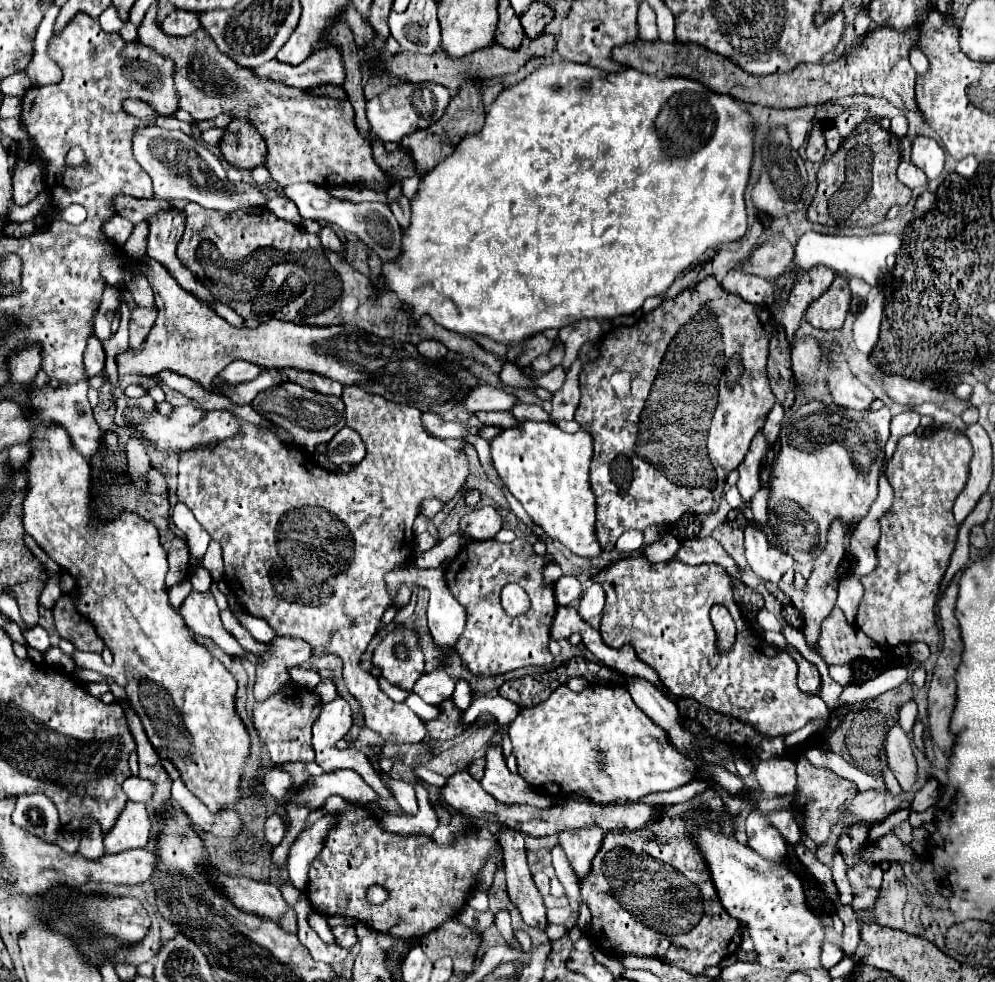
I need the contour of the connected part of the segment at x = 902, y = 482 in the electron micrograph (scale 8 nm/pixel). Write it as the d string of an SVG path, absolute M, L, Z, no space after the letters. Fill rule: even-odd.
M937 428L929 434L907 434L897 442L897 450L887 464L893 506L879 520L881 536L875 546L879 564L871 574L859 578L865 592L855 622L881 648L893 648L901 642L925 642L933 654L939 650L933 608L939 582L955 548L959 528L951 508L965 486L971 456L969 438L951 428Z

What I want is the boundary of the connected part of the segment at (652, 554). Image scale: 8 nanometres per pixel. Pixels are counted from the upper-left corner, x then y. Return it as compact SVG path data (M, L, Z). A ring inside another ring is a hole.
M663 536L661 540L645 546L643 556L651 562L669 562L677 556L679 548L681 548L681 544L673 536Z

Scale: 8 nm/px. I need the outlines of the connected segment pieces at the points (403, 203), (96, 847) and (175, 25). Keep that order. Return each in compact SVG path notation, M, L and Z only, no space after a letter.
M399 196L395 202L389 204L389 208L395 214L397 222L401 224L401 228L407 228L407 224L409 224L409 198Z
M93 824L91 828L87 828L81 836L79 842L79 854L83 854L85 858L97 858L101 854L105 854L105 846L103 846L103 834L99 824Z
M173 10L159 26L167 36L189 36L199 28L199 20L195 20L197 14Z

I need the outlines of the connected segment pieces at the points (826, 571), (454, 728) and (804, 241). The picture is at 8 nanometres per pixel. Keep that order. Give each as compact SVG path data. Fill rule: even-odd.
M833 520L829 526L829 532L827 532L827 544L821 550L821 554L813 560L813 574L805 586L805 598L803 598L803 610L801 610L803 618L805 618L803 634L805 634L811 648L815 648L815 642L819 638L819 626L821 626L823 618L827 618L831 614L831 610L835 608L837 584L839 584L837 568L843 560L843 554L845 554L845 524L841 524L839 520Z
M445 700L439 708L441 708L441 716L431 720L431 722L425 722L429 736L433 736L437 740L447 740L447 738L459 736L463 730L469 728L469 726L463 726L459 722L461 710L457 710L451 700Z
M805 232L799 242L795 244L795 260L793 264L799 272L807 272L809 268L823 264L835 272L847 272L849 276L859 276L871 286L879 286L881 280L887 276L889 268L885 258L895 254L901 248L903 236L901 234L869 234L869 236L827 236L817 232Z

